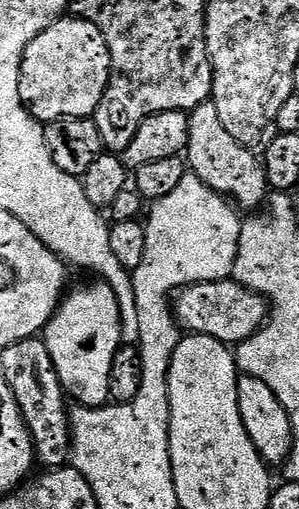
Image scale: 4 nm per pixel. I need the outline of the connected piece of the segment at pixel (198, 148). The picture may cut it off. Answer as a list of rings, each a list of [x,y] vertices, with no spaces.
[[[210,102],[197,106],[187,117],[189,142],[185,153],[186,167],[215,192],[230,198],[240,209],[258,210],[263,207],[268,195],[267,175],[260,157],[251,153],[246,144],[239,144],[229,130],[225,130],[217,106]]]

